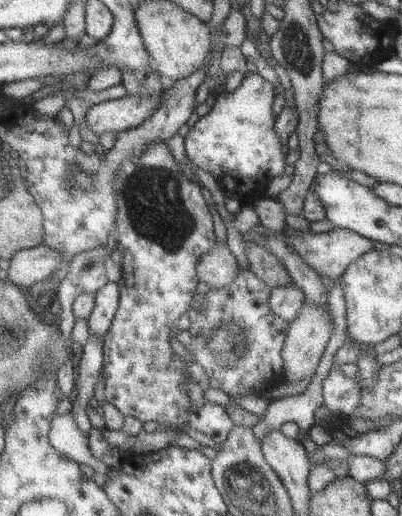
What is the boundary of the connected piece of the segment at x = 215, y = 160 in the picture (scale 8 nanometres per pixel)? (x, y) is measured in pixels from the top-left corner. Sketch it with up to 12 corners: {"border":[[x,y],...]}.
{"border":[[250,69],[183,138],[188,165],[252,206],[283,175],[273,85]]}

